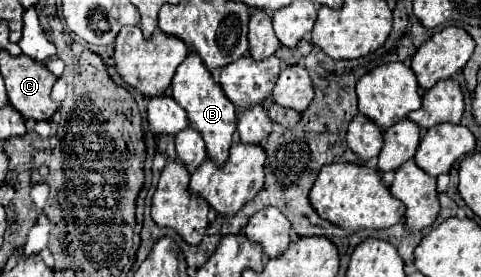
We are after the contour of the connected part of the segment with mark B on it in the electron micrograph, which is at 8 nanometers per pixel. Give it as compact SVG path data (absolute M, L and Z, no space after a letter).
M188 54L188 58L178 66L174 78L172 78L172 98L186 110L190 126L202 134L206 142L208 158L216 166L224 166L228 160L228 150L234 142L236 132L236 108L234 104L222 94L222 88L214 82L212 74L202 66L202 60L198 54Z

